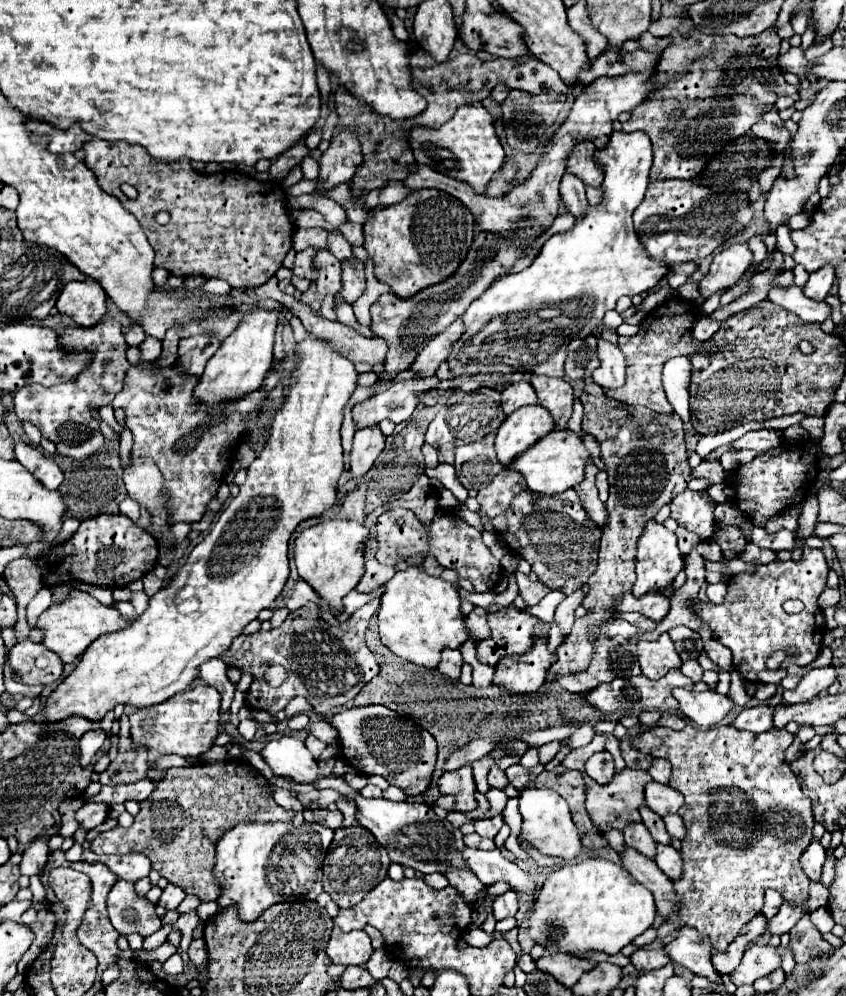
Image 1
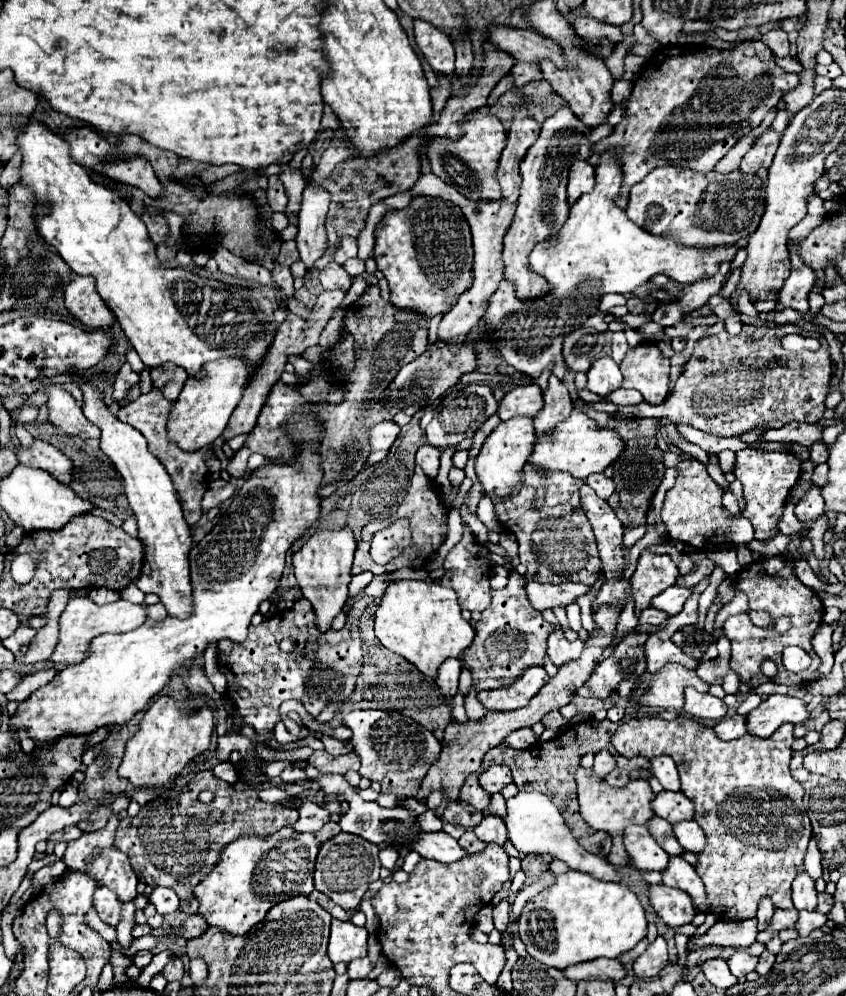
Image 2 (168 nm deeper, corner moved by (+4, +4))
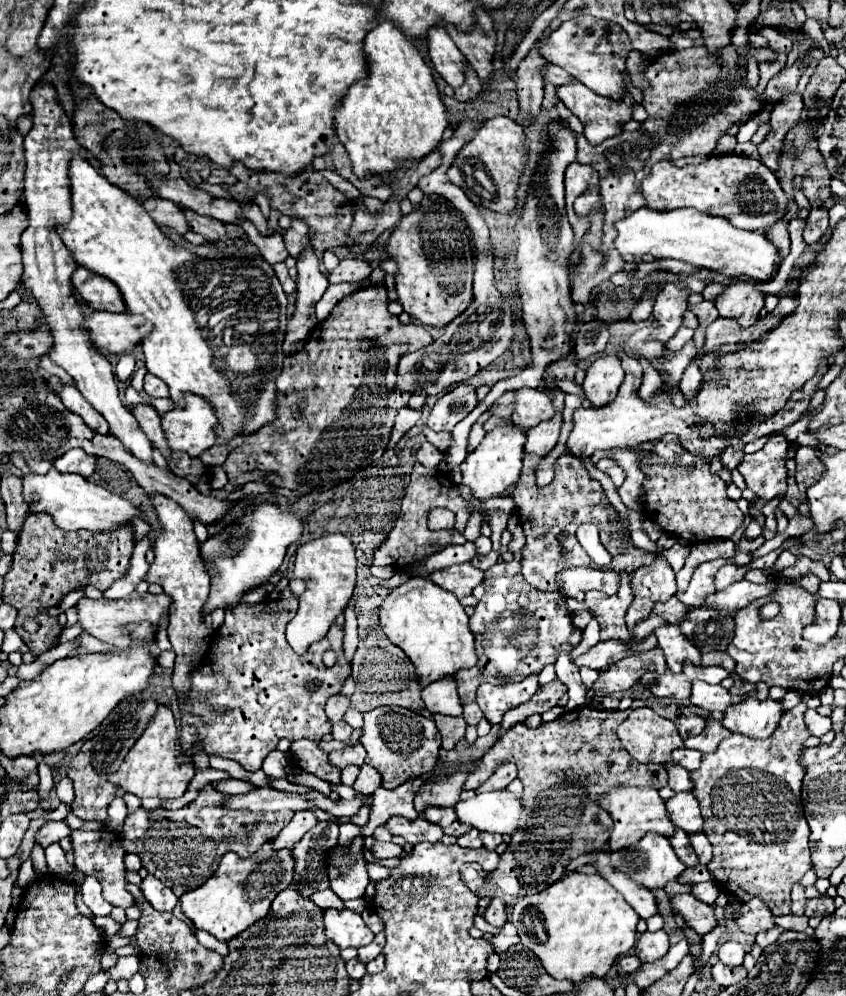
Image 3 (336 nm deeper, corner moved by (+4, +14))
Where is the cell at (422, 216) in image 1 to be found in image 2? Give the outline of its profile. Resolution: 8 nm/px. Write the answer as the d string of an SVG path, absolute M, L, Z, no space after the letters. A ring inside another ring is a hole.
M418 196L404 210L388 212L376 226L374 260L390 286L390 302L428 318L448 312L472 284L472 236L458 206L448 200Z

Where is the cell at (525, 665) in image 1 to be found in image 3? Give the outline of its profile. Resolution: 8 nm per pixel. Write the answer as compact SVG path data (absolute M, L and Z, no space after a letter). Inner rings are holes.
M530 674L516 684L500 684L500 686L480 684L476 692L476 702L480 704L488 722L498 724L506 710L528 702L528 698L532 698L536 690L538 690L538 674Z

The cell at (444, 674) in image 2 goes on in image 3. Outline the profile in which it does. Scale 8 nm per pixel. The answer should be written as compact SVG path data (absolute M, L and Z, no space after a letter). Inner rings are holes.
M452 676L440 678L432 684L428 684L422 690L422 700L426 708L436 714L448 714L448 716L460 716L462 714L462 704L458 698L458 686Z

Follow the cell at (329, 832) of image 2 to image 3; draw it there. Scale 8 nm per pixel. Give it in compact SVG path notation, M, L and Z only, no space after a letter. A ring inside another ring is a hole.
M334 820L318 822L312 832L294 846L294 884L300 894L310 896L316 890L328 888L328 874L324 870L326 852L338 842L338 824Z

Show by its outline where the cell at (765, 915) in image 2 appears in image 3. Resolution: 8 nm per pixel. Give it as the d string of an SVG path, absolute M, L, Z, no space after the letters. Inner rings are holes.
M752 898L748 904L744 904L744 912L740 918L736 918L736 922L746 934L758 934L776 926L774 914L768 910L768 904L762 898Z

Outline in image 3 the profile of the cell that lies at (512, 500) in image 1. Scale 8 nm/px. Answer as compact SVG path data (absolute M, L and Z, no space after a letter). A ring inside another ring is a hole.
M526 454L524 456L524 468L522 476L510 494L510 498L516 502L520 524L524 528L526 536L526 546L522 548L522 576L526 578L528 584L540 590L552 590L552 578L572 566L594 566L592 560L586 556L582 546L576 540L576 528L584 522L592 522L600 528L600 540L604 548L612 554L610 568L612 570L636 570L638 566L644 566L652 562L654 554L636 550L630 542L626 548L620 546L620 538L616 534L616 526L608 522L608 514L604 514L604 494L600 482L596 482L582 460L572 458L572 454L562 454L556 458L554 464L554 480L548 486L538 486L536 484L536 468L544 458L538 454Z

